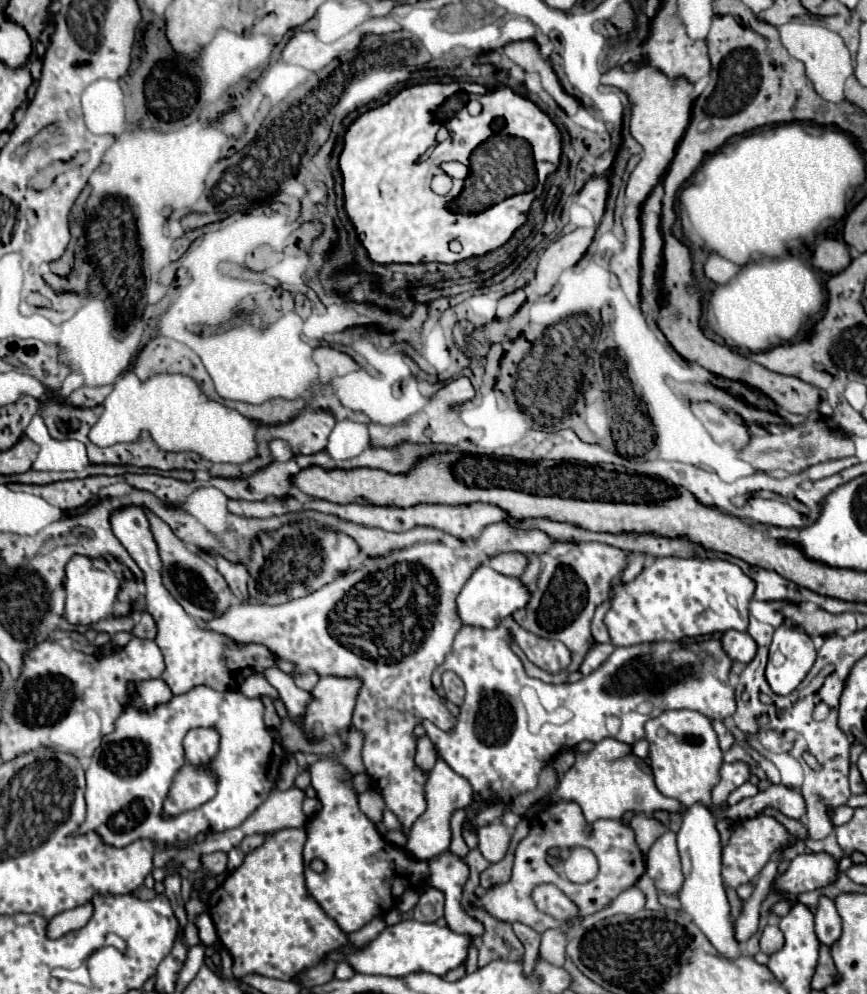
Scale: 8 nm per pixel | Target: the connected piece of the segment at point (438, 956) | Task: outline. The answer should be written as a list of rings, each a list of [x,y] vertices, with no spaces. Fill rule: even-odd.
[[[402,920],[394,926],[386,926],[376,938],[366,946],[356,948],[350,940],[340,948],[344,960],[362,974],[380,974],[380,976],[406,976],[414,972],[430,972],[444,976],[448,970],[460,966],[468,956],[470,938],[452,932],[448,926],[440,928],[438,924],[424,924],[418,920]]]

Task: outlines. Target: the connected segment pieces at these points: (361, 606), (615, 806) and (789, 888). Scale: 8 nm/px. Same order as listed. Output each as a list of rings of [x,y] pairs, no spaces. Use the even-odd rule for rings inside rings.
[[[508,520],[492,524],[488,530],[482,532],[478,540],[464,540],[458,548],[450,548],[442,542],[424,542],[414,544],[410,548],[392,552],[390,556],[372,558],[360,570],[348,572],[342,578],[322,586],[320,590],[290,600],[280,606],[260,604],[260,602],[234,602],[222,616],[214,620],[202,620],[202,628],[220,632],[236,642],[242,644],[262,644],[274,656],[286,658],[296,662],[298,672],[316,670],[320,676],[358,676],[364,684],[354,708],[352,728],[360,728],[366,732],[366,742],[362,748],[362,760],[366,766],[366,774],[370,776],[372,784],[380,790],[386,806],[400,818],[404,828],[410,828],[422,812],[426,812],[426,798],[424,798],[424,784],[426,776],[414,764],[414,750],[416,738],[412,736],[412,728],[422,720],[432,720],[438,728],[450,730],[456,724],[456,718],[450,716],[446,706],[442,704],[440,696],[430,684],[432,672],[444,662],[450,654],[454,644],[456,632],[462,628],[462,620],[458,620],[456,610],[456,596],[466,584],[468,576],[476,566],[488,560],[488,548],[502,548],[502,550],[518,550],[522,554],[542,554],[554,548],[556,540],[546,536],[546,532],[538,528],[520,528],[512,526]],[[400,622],[400,648],[388,646],[386,634],[382,632],[384,626]]]
[[[604,738],[594,746],[588,754],[576,754],[574,766],[562,776],[552,802],[558,800],[574,800],[580,804],[584,818],[592,824],[598,818],[622,818],[624,812],[678,812],[680,804],[674,798],[662,796],[654,784],[654,776],[650,772],[648,762],[638,760],[638,756],[630,756],[630,744],[622,744],[614,738]]]
[[[800,854],[796,856],[786,872],[776,874],[772,894],[798,896],[800,892],[816,890],[836,878],[836,860],[828,854]]]

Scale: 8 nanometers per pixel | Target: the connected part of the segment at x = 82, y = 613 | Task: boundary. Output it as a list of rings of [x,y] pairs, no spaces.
[[[72,556],[66,564],[66,618],[70,624],[94,624],[112,614],[112,604],[120,590],[120,578],[116,578],[114,570],[110,570],[104,558],[88,558],[88,556]]]

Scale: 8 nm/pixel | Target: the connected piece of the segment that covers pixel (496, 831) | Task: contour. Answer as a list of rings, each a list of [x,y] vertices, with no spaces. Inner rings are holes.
[[[496,820],[494,824],[486,824],[486,826],[478,828],[476,834],[478,834],[478,848],[480,848],[482,856],[488,862],[502,860],[508,844],[510,844],[508,828],[500,820]]]

